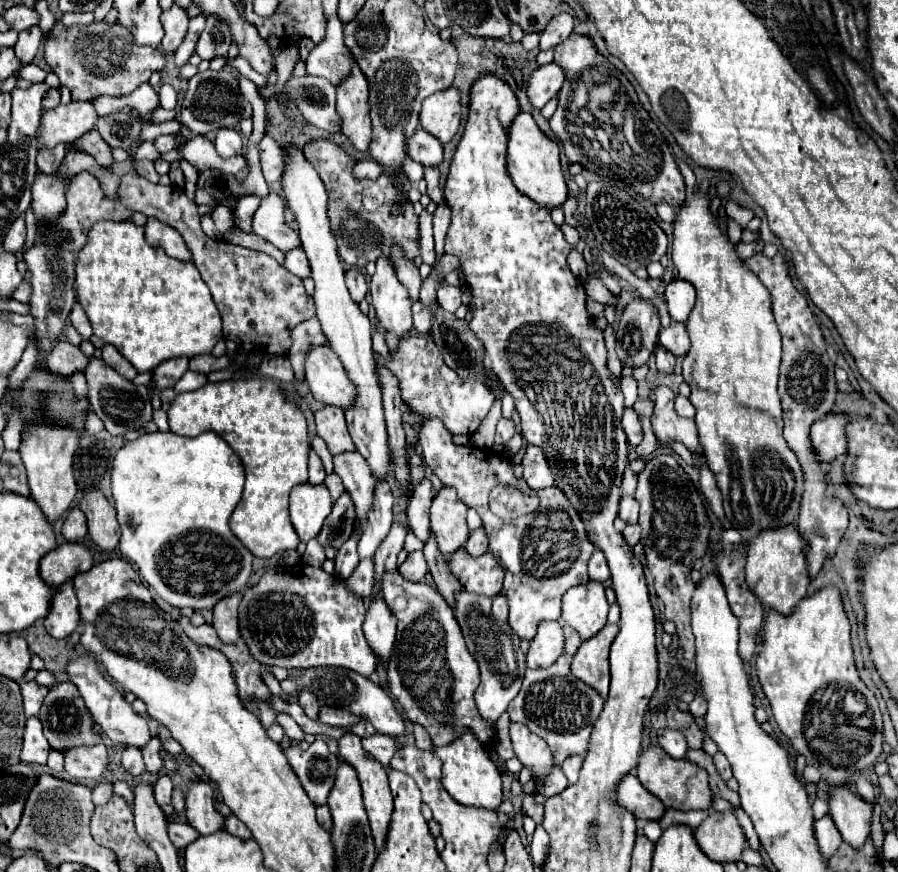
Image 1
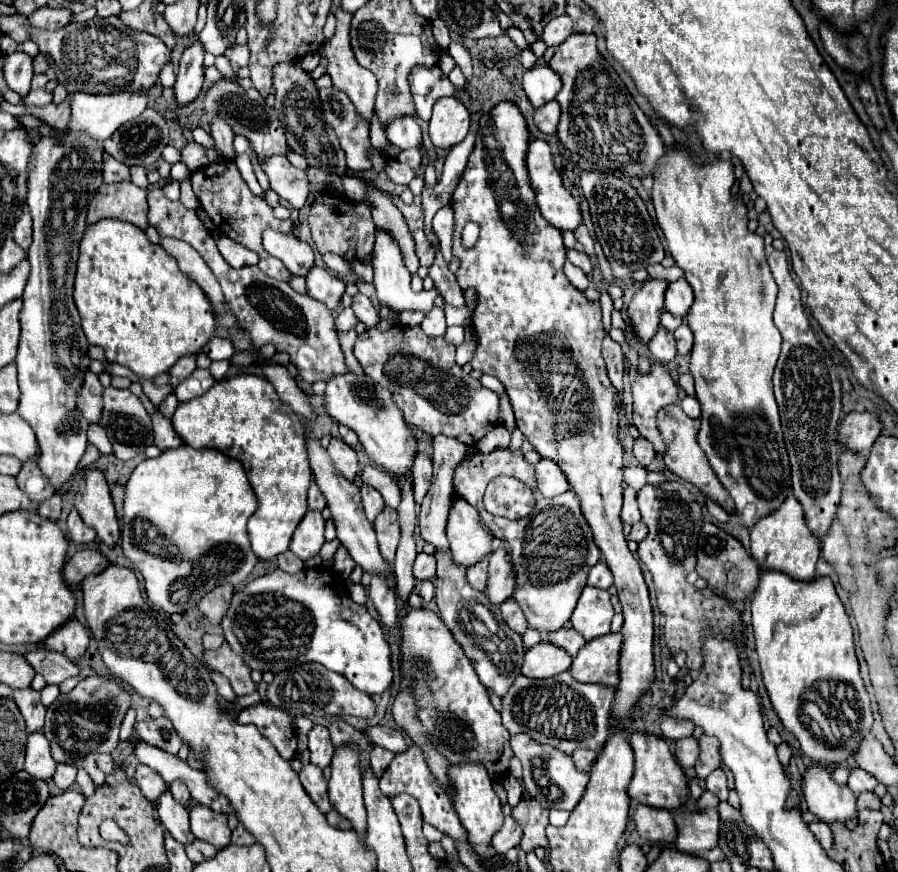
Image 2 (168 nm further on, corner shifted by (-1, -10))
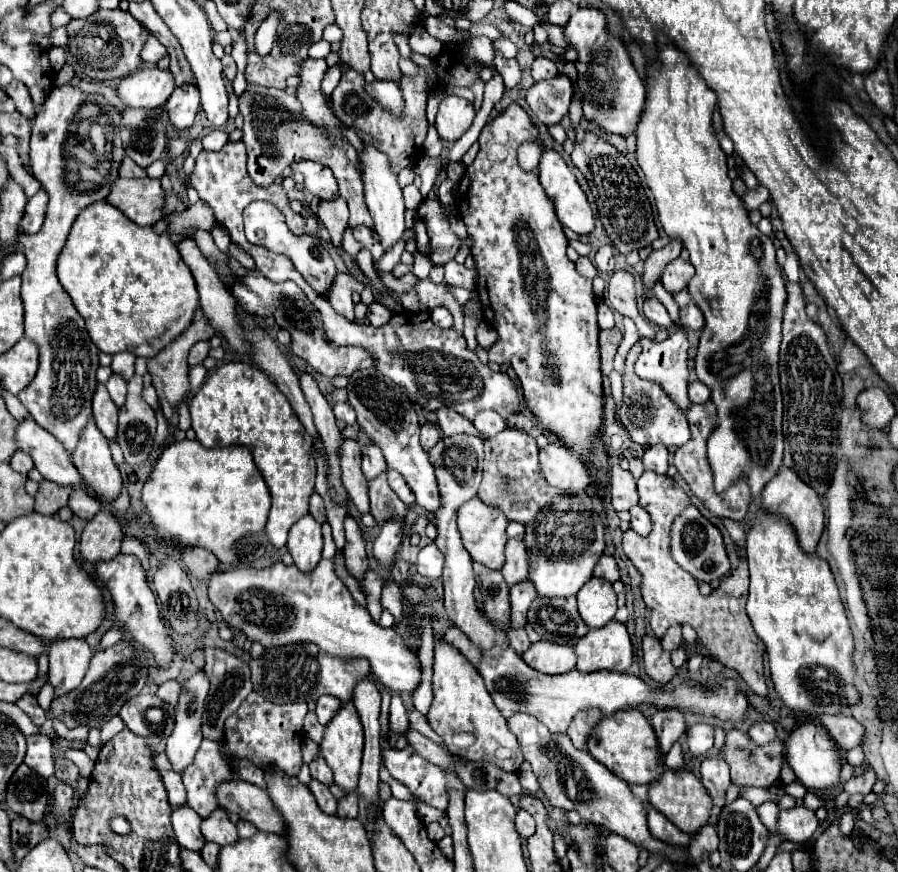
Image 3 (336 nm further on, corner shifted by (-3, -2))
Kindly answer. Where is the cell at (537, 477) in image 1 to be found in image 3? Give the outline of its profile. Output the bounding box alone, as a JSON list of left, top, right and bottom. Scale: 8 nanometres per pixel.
[539,441,591,491]

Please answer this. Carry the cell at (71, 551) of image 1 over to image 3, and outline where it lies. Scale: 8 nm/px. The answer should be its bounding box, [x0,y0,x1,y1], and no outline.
[79,509,121,561]

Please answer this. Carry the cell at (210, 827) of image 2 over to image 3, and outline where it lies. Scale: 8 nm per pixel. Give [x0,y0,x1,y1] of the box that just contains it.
[201,809,237,845]

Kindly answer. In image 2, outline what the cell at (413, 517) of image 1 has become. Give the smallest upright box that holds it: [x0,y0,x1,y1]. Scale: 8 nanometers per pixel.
[413,451,431,503]

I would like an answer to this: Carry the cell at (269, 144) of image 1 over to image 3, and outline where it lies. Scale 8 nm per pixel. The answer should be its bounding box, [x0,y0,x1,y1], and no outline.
[291,161,337,199]

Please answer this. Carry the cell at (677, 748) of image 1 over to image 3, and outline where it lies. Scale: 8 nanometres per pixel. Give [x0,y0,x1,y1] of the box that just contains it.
[687,723,713,757]

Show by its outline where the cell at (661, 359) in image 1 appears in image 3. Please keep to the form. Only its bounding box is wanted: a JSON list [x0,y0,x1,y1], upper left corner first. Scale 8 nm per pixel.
[643,297,673,329]

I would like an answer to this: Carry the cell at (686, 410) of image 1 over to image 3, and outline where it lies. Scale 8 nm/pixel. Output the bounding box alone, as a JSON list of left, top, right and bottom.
[689,381,709,403]

